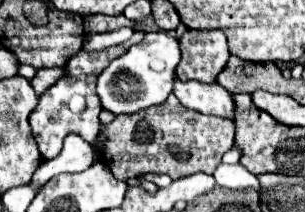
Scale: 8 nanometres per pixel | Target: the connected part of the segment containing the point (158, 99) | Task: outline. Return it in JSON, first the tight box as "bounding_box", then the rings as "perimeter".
{"bounding_box":[97,30,181,114],"perimeter":[[[165,30],[149,32],[141,44],[135,44],[123,54],[121,58],[113,60],[97,80],[97,94],[103,102],[105,110],[111,110],[113,114],[131,114],[143,108],[149,108],[153,104],[165,102],[165,98],[173,90],[175,80],[175,66],[181,60],[179,54],[179,40],[169,36]]]}

